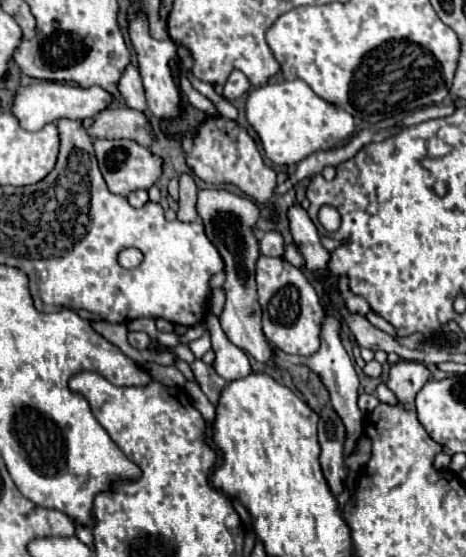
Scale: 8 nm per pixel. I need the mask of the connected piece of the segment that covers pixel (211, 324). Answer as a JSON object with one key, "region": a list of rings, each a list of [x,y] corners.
{"region":[[[212,315],[208,319],[208,329],[210,329],[210,335],[212,335],[212,349],[216,353],[216,359],[212,363],[214,371],[226,381],[246,377],[246,373],[250,373],[250,369],[252,369],[248,355],[228,341],[228,337],[224,335],[224,331],[220,327],[218,317]]]}

